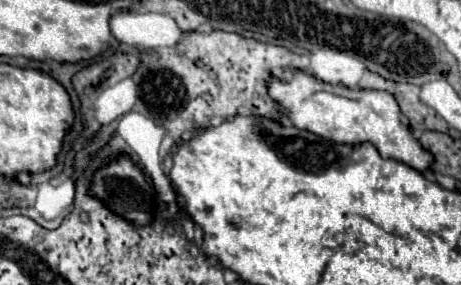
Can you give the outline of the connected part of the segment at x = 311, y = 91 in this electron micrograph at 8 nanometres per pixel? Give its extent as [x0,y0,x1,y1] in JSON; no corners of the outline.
[267,70,433,172]

